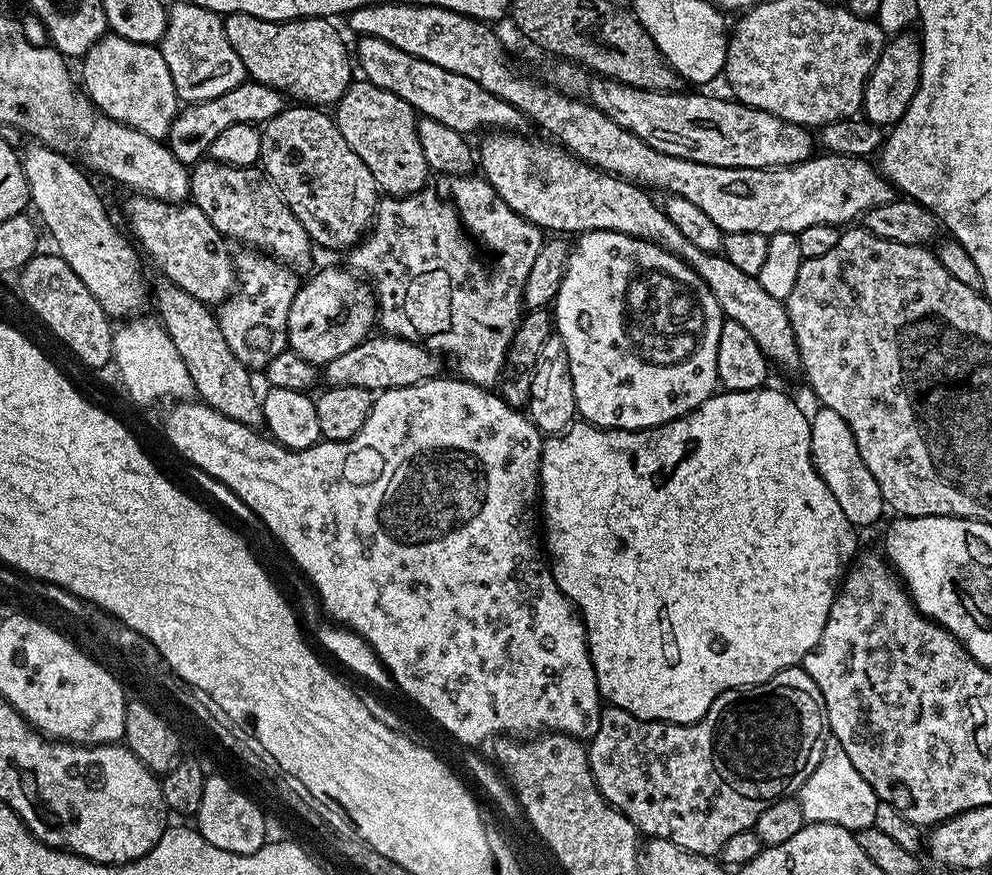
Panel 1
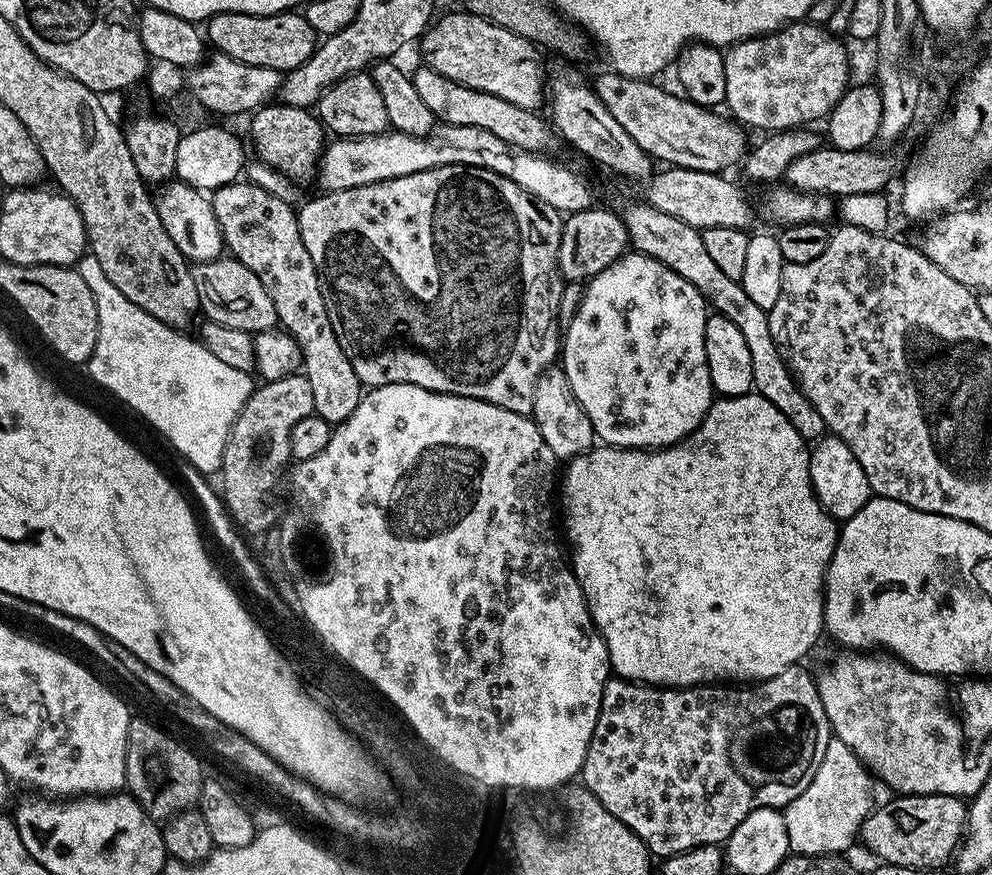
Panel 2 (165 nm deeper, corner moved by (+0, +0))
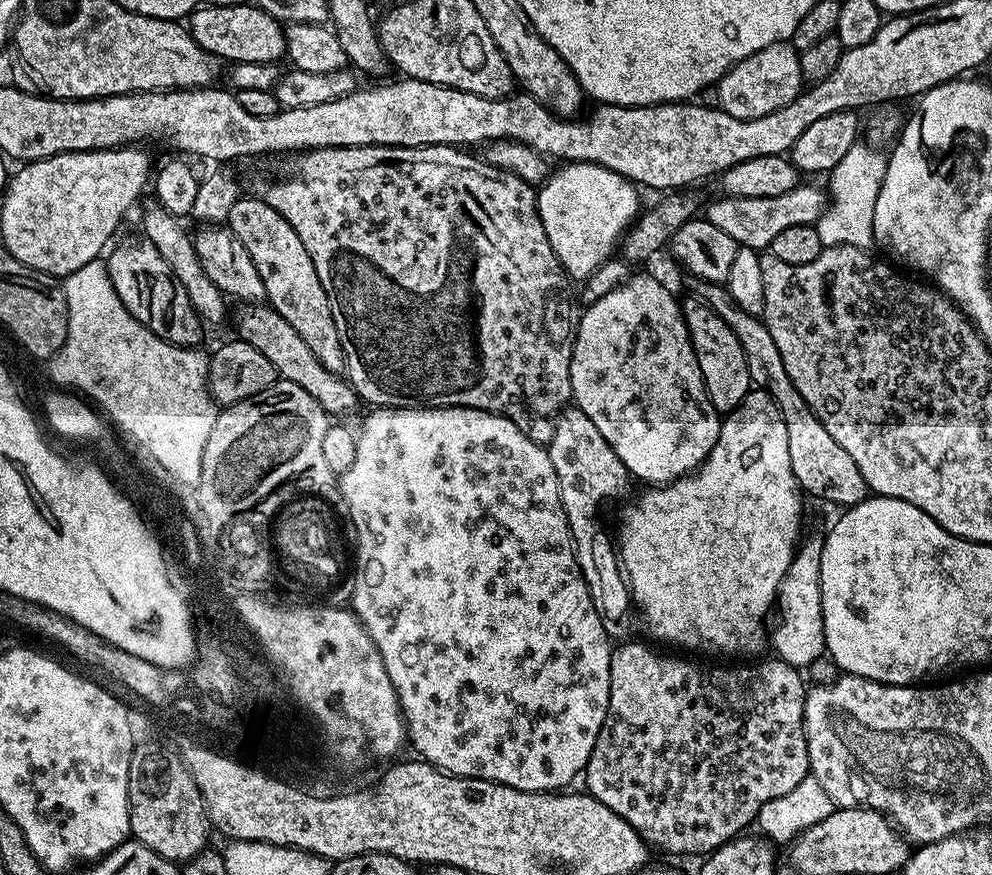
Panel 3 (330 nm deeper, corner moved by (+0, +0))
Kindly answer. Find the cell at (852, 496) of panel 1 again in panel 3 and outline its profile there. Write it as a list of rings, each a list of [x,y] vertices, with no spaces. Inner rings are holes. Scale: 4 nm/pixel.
[[[818,524],[805,533],[796,549],[790,568],[781,576],[777,596],[777,621],[770,628],[770,646],[779,659],[795,668],[803,668],[825,653],[825,628],[822,626],[821,560],[827,525]]]

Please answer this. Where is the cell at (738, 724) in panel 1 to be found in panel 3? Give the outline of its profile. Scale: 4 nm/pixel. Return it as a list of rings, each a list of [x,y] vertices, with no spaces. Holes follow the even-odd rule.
[[[644,644],[613,647],[610,706],[582,780],[588,783],[587,795],[630,822],[653,849],[703,857],[736,839],[766,802],[790,794],[809,776],[804,737],[806,683],[795,667],[779,658],[761,659],[749,663],[749,668],[699,668],[687,664],[683,655],[672,655],[676,656],[663,656]]]

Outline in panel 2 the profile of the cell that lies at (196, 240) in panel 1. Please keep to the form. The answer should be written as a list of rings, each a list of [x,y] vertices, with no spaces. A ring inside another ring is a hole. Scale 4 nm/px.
[[[221,255],[219,260],[207,260],[192,268],[192,277],[198,286],[200,312],[211,323],[222,326],[234,326],[234,330],[246,330],[253,334],[271,332],[277,327],[274,302],[270,302],[270,294],[266,294],[266,286],[258,282],[258,274],[231,255]]]

